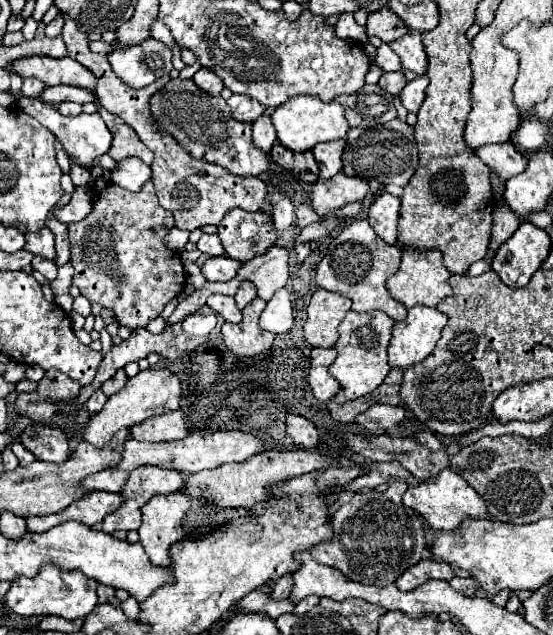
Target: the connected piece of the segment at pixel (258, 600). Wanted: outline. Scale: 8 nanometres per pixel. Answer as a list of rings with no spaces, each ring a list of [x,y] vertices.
[[[252,591],[248,593],[248,597],[244,597],[240,603],[238,603],[238,609],[242,611],[256,611],[256,613],[266,613],[268,617],[276,619],[278,615],[282,613],[292,613],[294,609],[294,603],[290,599],[272,599],[270,595],[266,593],[258,593],[258,591]]]

